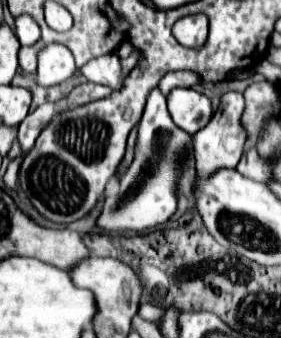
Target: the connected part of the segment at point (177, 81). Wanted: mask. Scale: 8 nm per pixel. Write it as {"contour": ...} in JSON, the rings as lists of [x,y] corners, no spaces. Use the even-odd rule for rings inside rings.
{"contour":[[[178,70],[178,72],[168,72],[162,80],[160,80],[160,90],[164,92],[164,96],[172,90],[172,88],[176,88],[176,86],[182,86],[182,84],[200,84],[200,78],[194,74],[194,72],[182,72],[182,70]]]}

